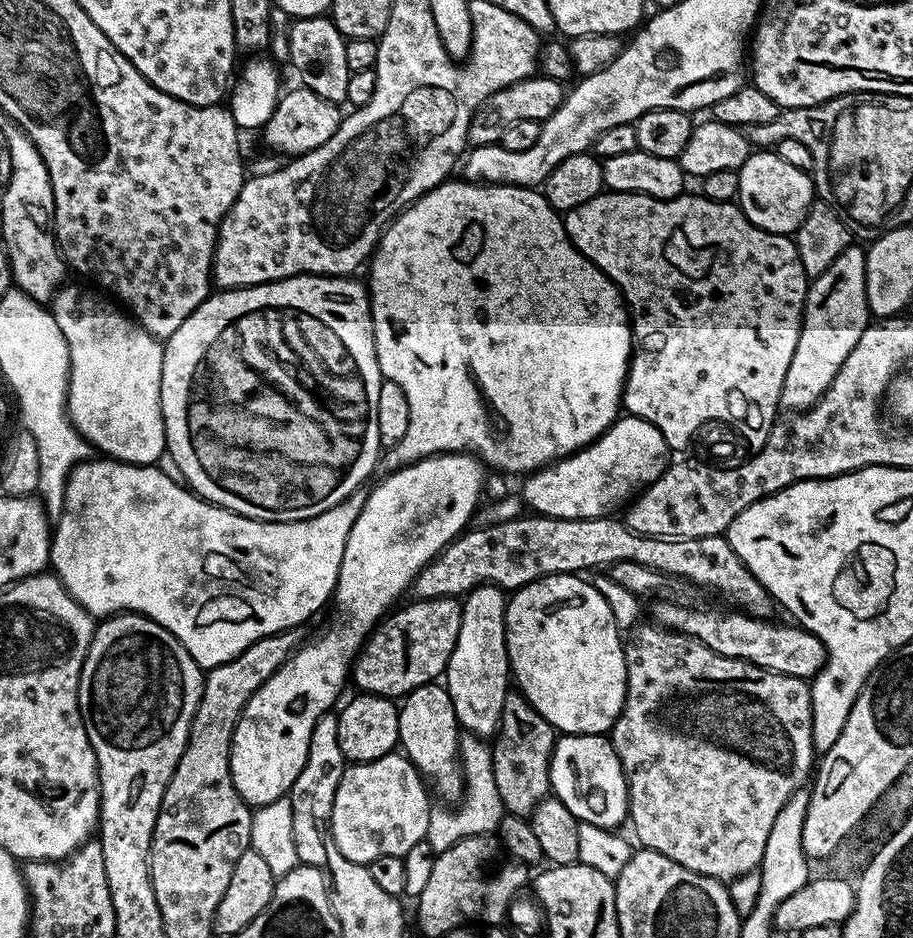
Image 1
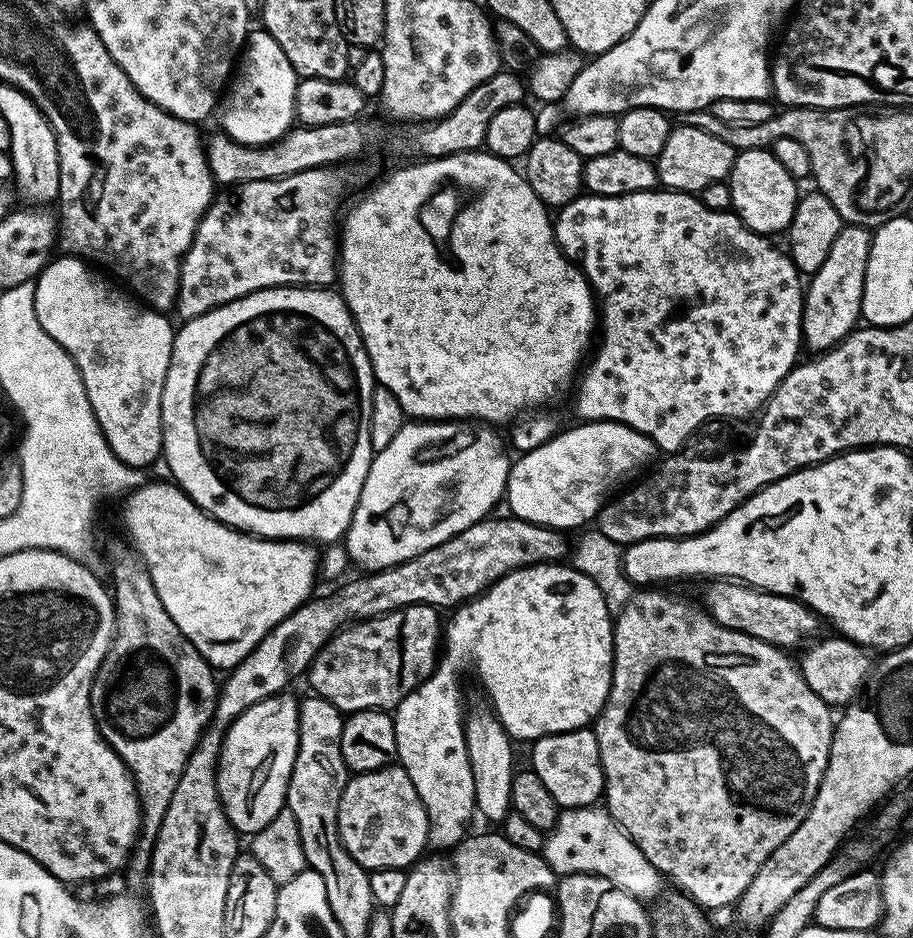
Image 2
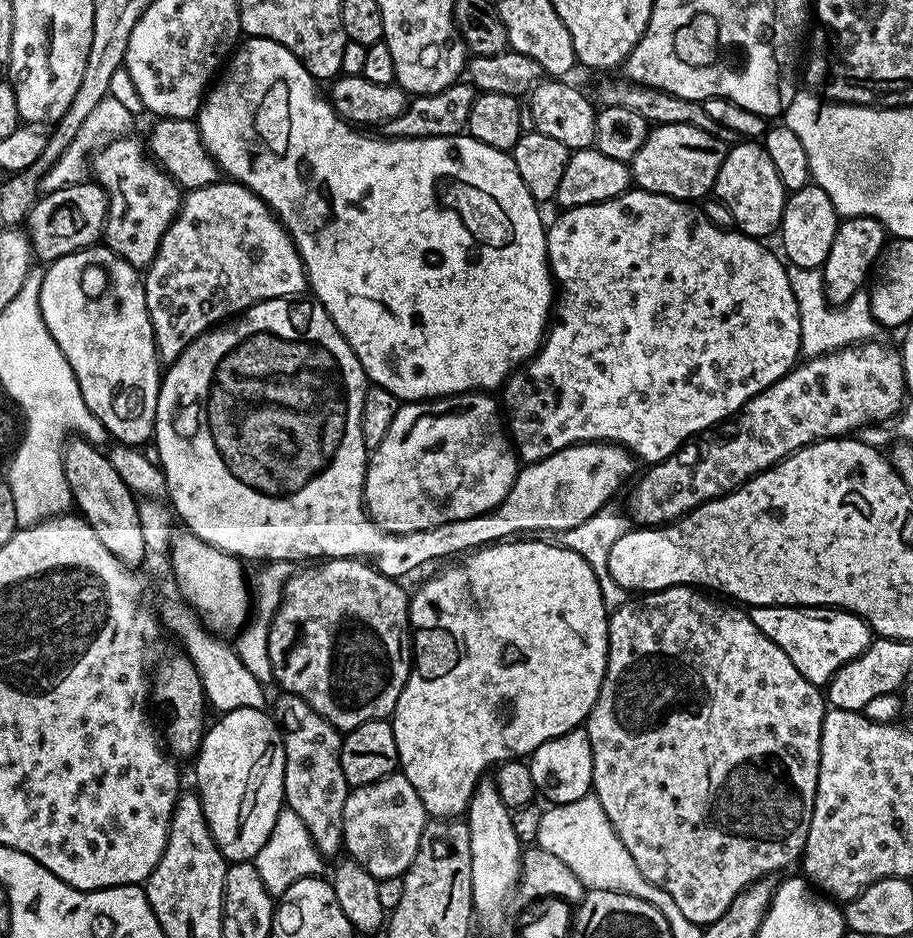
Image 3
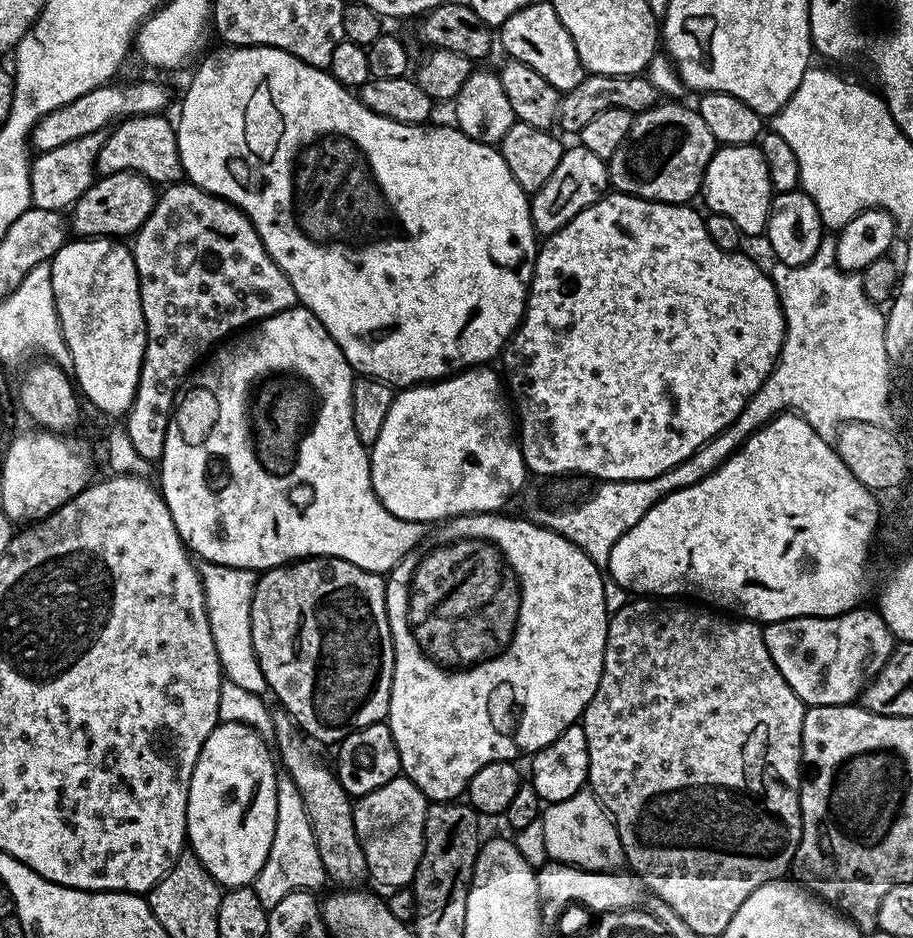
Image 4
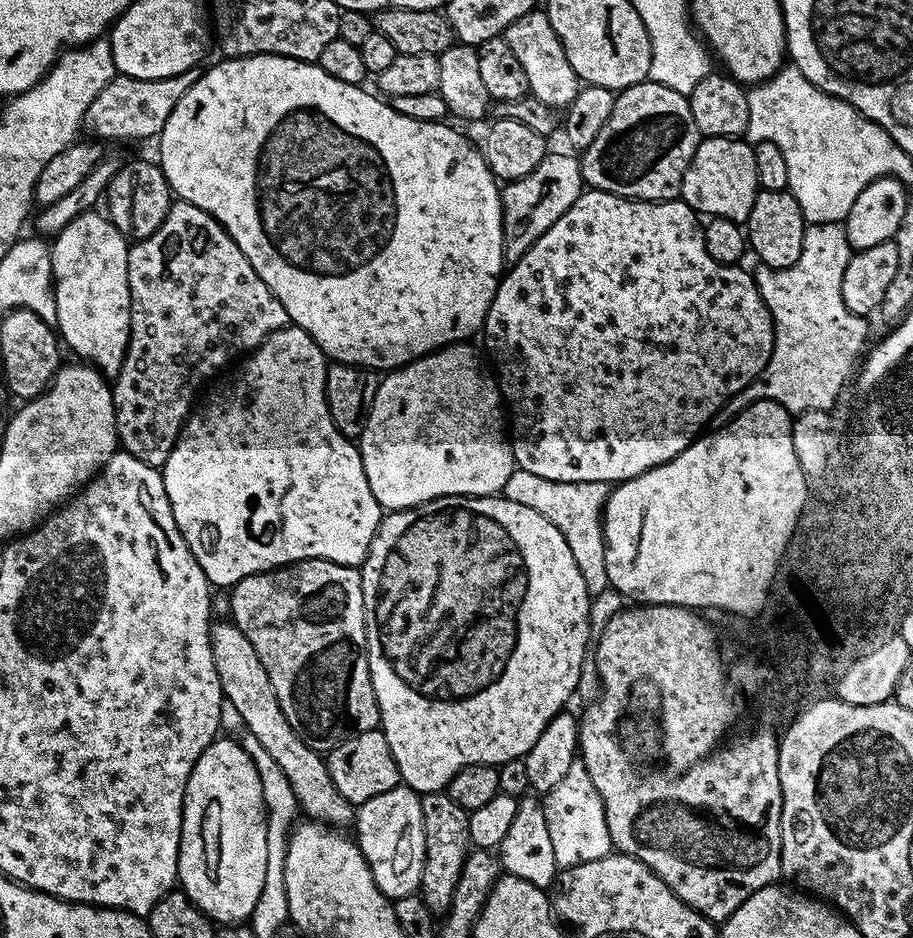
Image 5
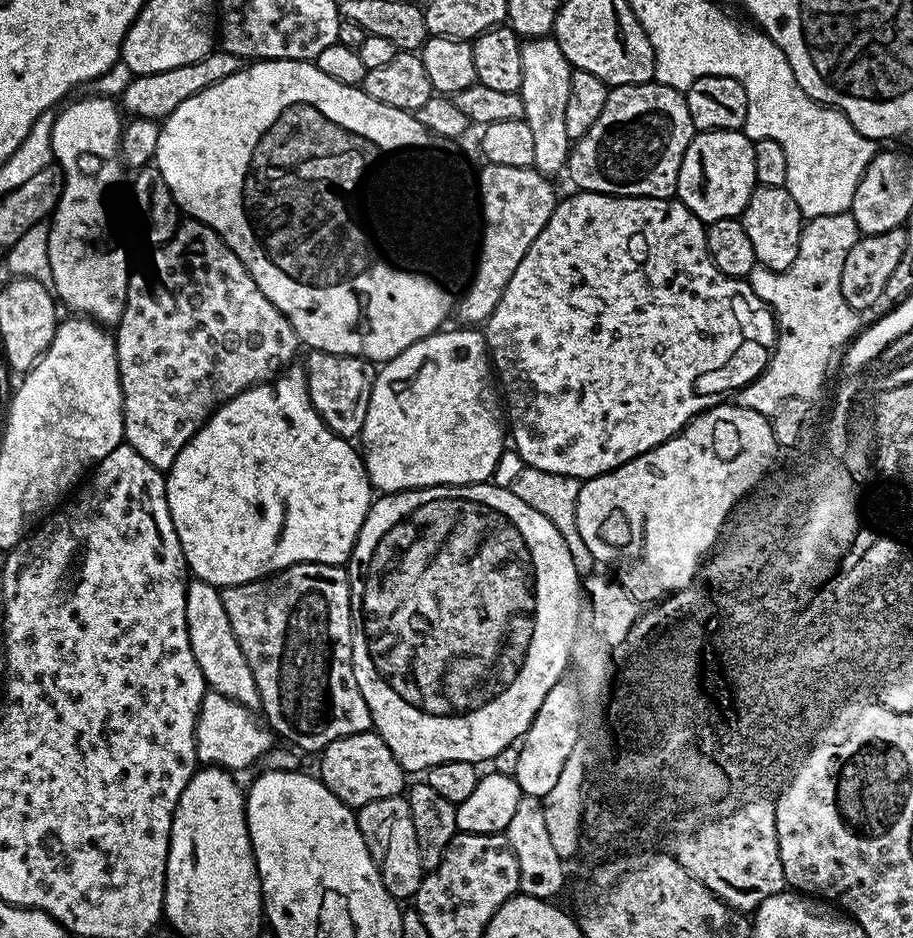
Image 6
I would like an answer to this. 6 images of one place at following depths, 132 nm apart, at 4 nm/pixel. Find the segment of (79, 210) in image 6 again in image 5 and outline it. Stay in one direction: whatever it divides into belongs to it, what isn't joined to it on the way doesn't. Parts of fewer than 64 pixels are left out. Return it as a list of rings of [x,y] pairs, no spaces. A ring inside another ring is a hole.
[[[89,210],[66,225],[50,247],[56,294],[55,327],[63,343],[68,343],[81,361],[99,368],[105,377],[119,376],[124,351],[128,349],[128,331],[132,328],[129,241],[124,241],[119,226],[111,224],[100,210]]]

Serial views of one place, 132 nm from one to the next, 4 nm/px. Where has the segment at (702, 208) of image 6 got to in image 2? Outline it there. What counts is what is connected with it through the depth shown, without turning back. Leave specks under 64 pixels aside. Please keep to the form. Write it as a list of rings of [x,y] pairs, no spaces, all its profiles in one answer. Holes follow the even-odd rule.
[[[759,148],[736,153],[736,161],[732,164],[730,173],[732,186],[731,211],[752,232],[761,234],[783,233],[794,218],[796,201],[798,199],[797,180],[789,174],[786,166],[778,162],[771,150]]]

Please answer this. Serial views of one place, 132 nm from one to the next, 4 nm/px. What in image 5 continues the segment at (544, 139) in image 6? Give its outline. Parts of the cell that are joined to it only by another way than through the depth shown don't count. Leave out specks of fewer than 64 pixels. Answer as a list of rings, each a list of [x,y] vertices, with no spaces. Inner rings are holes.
[[[533,10],[530,14],[522,14],[518,22],[514,22],[506,29],[503,37],[510,50],[514,50],[514,58],[518,58],[522,70],[526,70],[529,93],[546,102],[546,106],[553,110],[567,109],[579,94],[582,81],[576,75],[574,66],[570,66],[562,42],[558,34],[554,34],[554,26],[550,26],[547,11]]]

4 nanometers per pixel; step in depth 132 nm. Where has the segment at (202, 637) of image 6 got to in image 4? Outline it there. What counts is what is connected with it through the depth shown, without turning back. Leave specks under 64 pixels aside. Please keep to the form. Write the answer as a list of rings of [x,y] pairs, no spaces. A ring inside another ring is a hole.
[[[279,706],[271,709],[274,730],[271,739],[276,739],[275,751],[278,764],[288,771],[291,787],[296,788],[306,808],[310,826],[314,830],[314,842],[318,842],[318,858],[322,858],[324,875],[344,890],[356,890],[363,880],[369,879],[366,854],[358,842],[358,830],[354,830],[353,797],[340,785],[340,780],[331,767],[322,766],[310,752],[300,727],[292,720],[291,714]]]

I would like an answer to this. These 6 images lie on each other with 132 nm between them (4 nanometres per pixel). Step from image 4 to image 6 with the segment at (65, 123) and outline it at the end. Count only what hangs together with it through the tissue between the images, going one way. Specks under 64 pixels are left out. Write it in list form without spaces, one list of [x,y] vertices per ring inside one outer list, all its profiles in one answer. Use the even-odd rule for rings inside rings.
[[[214,50],[210,55],[203,56],[198,62],[190,62],[186,66],[174,66],[174,70],[162,70],[158,74],[136,76],[124,91],[123,111],[129,117],[138,120],[162,122],[171,112],[178,110],[178,106],[182,106],[182,102],[186,102],[186,98],[194,98],[194,94],[222,82],[222,78],[230,78],[230,74],[240,71],[241,67],[241,61],[234,54]]]

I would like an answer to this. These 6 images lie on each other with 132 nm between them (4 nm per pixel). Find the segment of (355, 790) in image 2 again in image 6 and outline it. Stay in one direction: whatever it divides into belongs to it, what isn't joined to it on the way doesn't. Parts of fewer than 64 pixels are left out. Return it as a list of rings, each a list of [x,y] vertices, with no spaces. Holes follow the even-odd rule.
[[[399,795],[370,802],[358,809],[356,821],[372,855],[372,861],[380,869],[380,877],[386,890],[397,902],[411,901],[415,897],[426,869],[420,861],[420,847],[414,828],[414,818],[410,814],[407,799]]]

